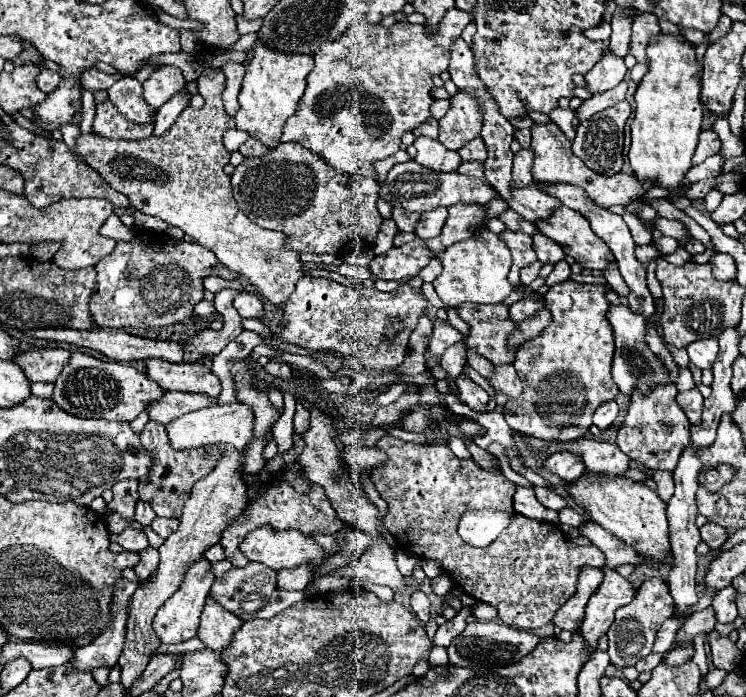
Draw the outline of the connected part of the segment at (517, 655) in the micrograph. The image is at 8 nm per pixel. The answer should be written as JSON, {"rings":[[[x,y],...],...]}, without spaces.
{"rings":[[[469,622],[467,628],[449,646],[449,664],[457,668],[495,668],[509,666],[527,656],[539,642],[539,636],[527,630],[509,628],[495,622]]]}

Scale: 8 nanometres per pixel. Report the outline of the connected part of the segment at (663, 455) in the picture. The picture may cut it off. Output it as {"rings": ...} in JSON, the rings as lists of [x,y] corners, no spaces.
{"rings":[[[667,382],[665,386],[657,384],[647,394],[635,390],[631,396],[629,412],[617,432],[617,446],[631,460],[641,462],[645,468],[653,470],[673,470],[679,462],[681,452],[689,446],[691,422],[685,418],[681,406],[677,406],[677,386]]]}

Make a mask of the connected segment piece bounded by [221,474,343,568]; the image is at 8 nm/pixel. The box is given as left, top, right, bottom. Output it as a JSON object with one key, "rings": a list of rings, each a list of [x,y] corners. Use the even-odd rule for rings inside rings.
{"rings":[[[277,474],[267,480],[267,486],[263,486],[263,494],[257,500],[251,500],[247,504],[247,508],[243,510],[243,514],[231,526],[227,526],[223,530],[221,546],[225,548],[227,560],[235,568],[249,564],[249,558],[245,558],[245,554],[241,554],[239,546],[245,540],[245,534],[249,534],[251,530],[255,530],[259,526],[271,526],[271,528],[279,528],[279,530],[301,530],[305,534],[335,534],[337,530],[343,528],[343,520],[339,520],[337,514],[331,510],[331,504],[321,486],[311,484],[311,490],[301,494],[285,478],[281,478],[281,474]]]}

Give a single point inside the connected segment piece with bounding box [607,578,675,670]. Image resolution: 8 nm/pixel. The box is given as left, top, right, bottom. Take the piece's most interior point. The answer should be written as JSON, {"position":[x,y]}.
{"position":[630,637]}

